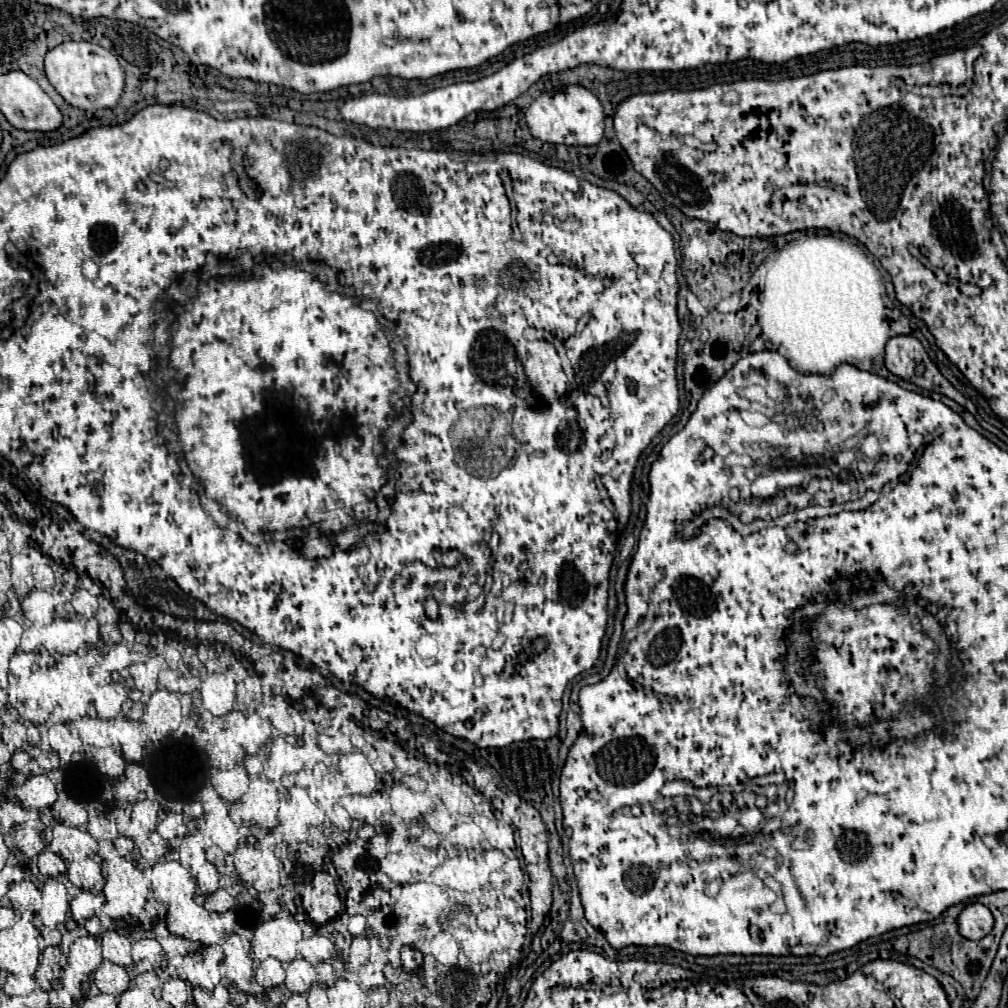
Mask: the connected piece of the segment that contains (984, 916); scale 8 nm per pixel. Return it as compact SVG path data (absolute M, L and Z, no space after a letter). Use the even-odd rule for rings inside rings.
M968 904L960 916L958 916L958 928L960 934L968 940L980 940L984 938L994 926L992 912L984 904Z

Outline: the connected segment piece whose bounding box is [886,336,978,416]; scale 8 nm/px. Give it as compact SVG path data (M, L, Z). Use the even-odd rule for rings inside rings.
M894 336L888 340L886 346L886 368L900 376L902 380L908 380L924 390L934 390L940 392L960 406L964 406L970 414L978 414L976 406L966 400L936 368L936 364L930 360L928 352L920 344L918 338L914 336Z

